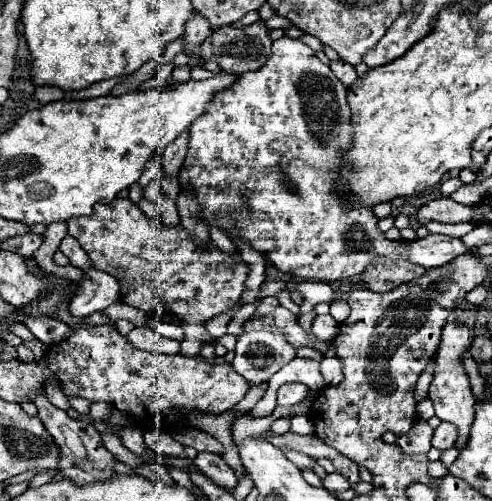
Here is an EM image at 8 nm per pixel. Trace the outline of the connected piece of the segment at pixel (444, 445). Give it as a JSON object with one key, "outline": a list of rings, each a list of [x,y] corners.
{"outline":[[[441,423],[437,429],[435,429],[435,435],[433,435],[433,441],[431,445],[439,451],[445,451],[445,449],[451,449],[455,445],[455,439],[457,439],[457,429],[455,425],[451,423]]]}

